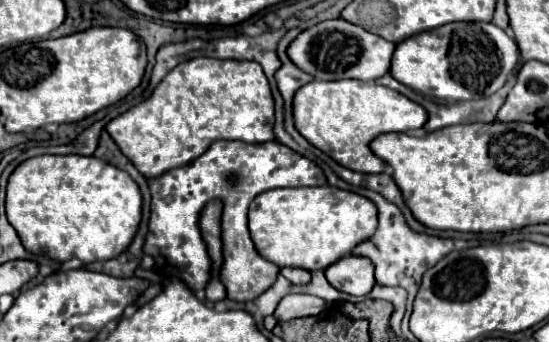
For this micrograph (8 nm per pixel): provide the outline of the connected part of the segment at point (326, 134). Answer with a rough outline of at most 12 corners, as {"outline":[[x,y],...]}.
{"outline":[[354,79],[294,99],[300,135],[340,165],[384,171],[374,137],[420,129],[426,109]]}

